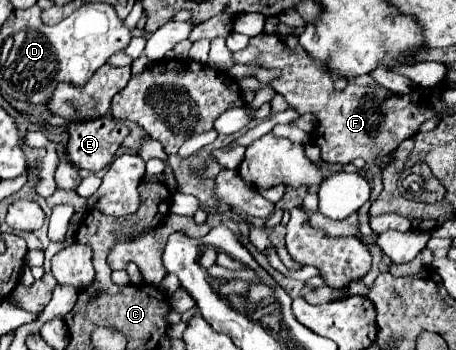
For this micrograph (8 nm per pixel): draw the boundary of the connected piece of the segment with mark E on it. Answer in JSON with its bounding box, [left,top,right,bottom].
[65,118,129,174]

